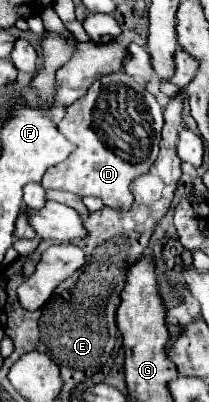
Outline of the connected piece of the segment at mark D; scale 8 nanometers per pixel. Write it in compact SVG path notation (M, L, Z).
M109 74L103 76L101 80L95 80L89 88L89 92L73 102L67 108L65 118L59 122L57 130L75 146L75 150L69 154L67 160L61 164L51 166L41 184L43 188L55 188L55 190L65 190L73 192L77 196L97 196L103 200L103 206L113 208L113 210L129 210L133 206L133 194L131 194L131 182L147 174L153 162L157 160L159 152L159 142L161 142L161 128L163 128L163 108L155 100L151 92L147 92L145 84L137 82L135 78L127 74Z

